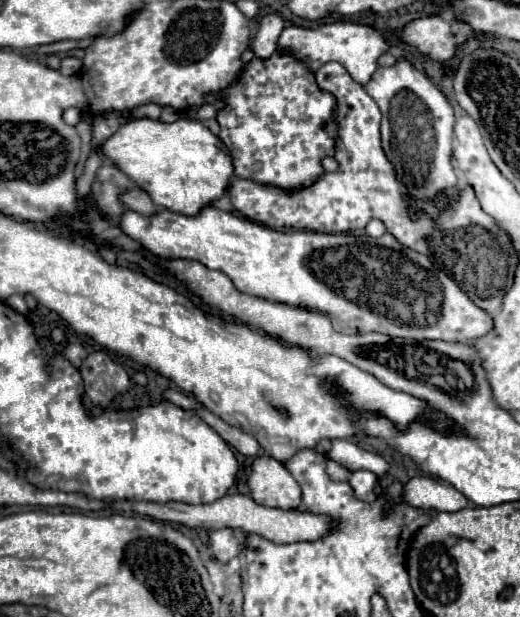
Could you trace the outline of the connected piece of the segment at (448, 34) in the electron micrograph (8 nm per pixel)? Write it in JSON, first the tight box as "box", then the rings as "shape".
{"box":[397,16,475,62],"shape":[[[441,16],[413,20],[403,30],[397,32],[397,36],[403,42],[417,46],[423,54],[437,62],[447,62],[449,58],[453,58],[455,48],[473,34],[475,32],[465,22],[455,20],[447,22]]]}

